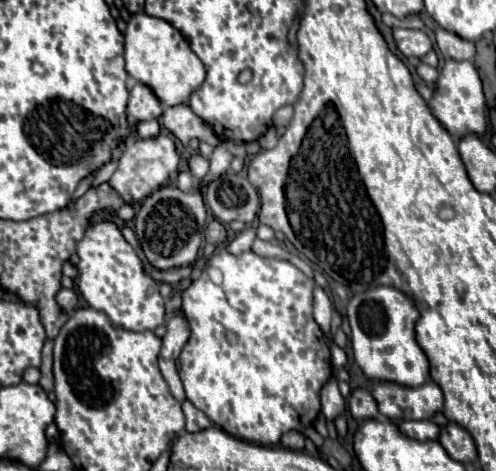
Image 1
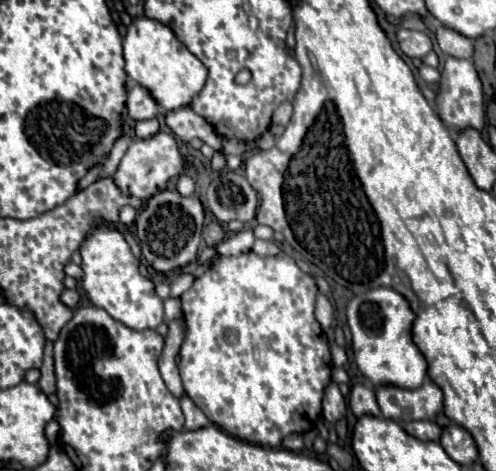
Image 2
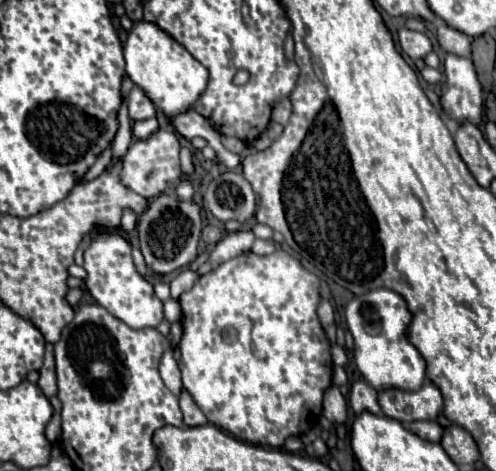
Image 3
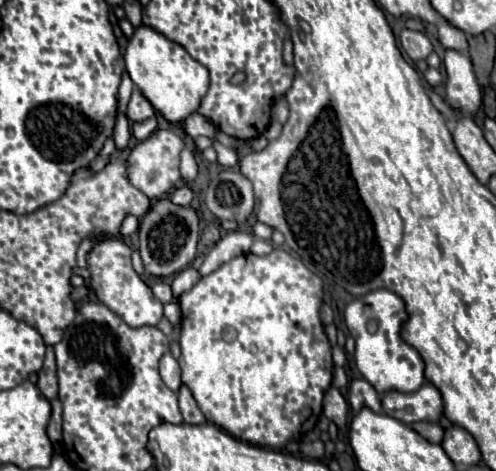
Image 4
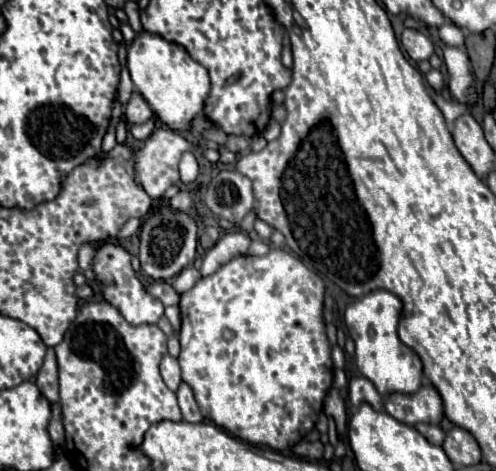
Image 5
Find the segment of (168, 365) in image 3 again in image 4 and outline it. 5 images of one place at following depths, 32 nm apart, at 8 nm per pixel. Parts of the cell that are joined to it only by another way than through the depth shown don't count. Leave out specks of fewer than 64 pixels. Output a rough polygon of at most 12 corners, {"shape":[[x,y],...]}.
{"shape":[[166,352],[160,360],[160,376],[164,384],[178,392],[180,366]]}

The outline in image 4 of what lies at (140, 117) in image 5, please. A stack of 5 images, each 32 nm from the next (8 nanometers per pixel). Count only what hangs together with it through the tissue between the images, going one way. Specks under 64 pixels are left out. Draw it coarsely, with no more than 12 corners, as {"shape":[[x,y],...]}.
{"shape":[[134,88],[126,116],[144,122],[156,116],[152,104]]}

